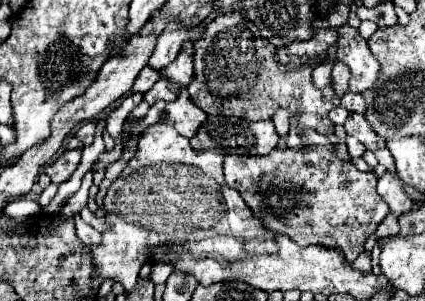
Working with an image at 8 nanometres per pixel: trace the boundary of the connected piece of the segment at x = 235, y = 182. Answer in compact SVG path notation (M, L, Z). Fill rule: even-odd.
M307 130L305 142L313 142L303 150L275 148L267 156L225 156L223 174L229 188L235 188L245 204L263 224L285 234L301 246L321 244L345 252L345 260L353 262L365 248L365 240L375 234L377 226L389 214L389 206L377 194L377 176L359 172L351 162L343 162L333 154L327 136Z

